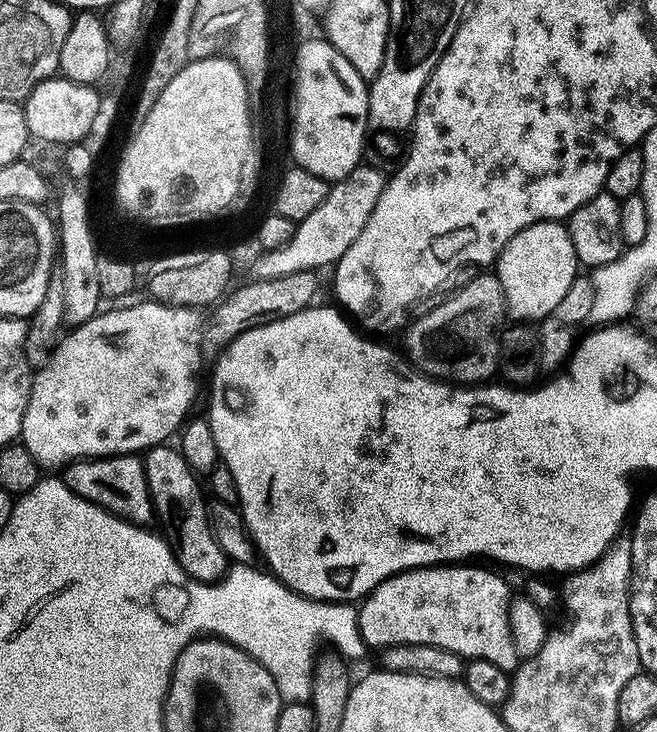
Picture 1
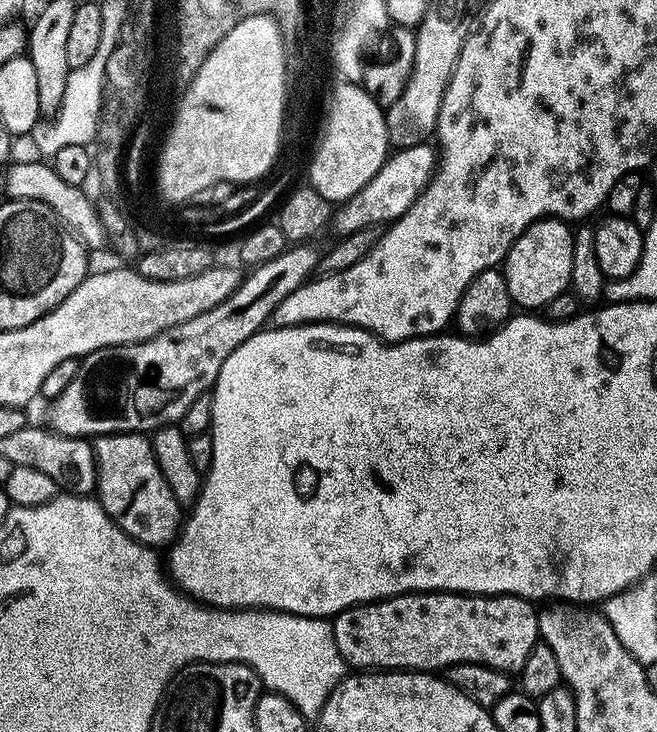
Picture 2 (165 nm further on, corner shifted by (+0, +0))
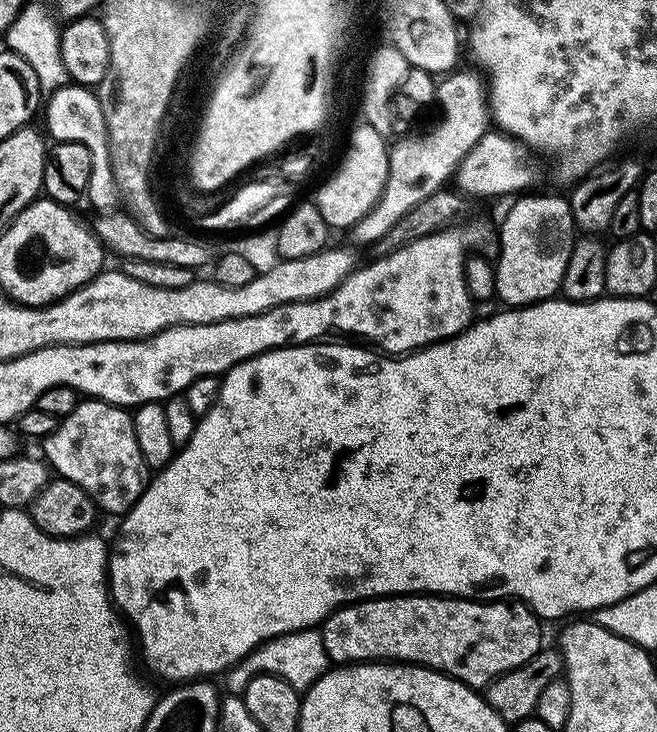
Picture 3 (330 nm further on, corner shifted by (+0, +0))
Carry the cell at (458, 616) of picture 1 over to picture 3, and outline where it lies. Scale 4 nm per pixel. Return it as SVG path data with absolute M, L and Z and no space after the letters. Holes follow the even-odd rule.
M421 594L419 596L393 596L391 598L377 598L374 600L361 600L359 604L350 604L343 608L337 608L322 625L322 635L326 654L329 661L336 666L351 666L353 664L371 664L373 662L399 662L401 664L415 664L422 668L432 668L435 672L440 672L444 676L454 678L462 682L467 688L477 690L487 689L489 684L493 684L499 676L504 676L507 672L518 670L530 662L545 647L544 632L540 617L533 614L525 604L519 602L481 602L478 600L461 600L459 598L445 598L442 596L429 596Z

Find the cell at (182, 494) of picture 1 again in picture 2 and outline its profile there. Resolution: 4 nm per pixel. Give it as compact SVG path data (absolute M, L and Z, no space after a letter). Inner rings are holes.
M117 433L99 437L94 447L99 470L96 496L102 509L109 516L120 518L118 523L123 531L145 547L155 548L174 540L180 528L175 514L179 499L160 469L151 441L141 433Z

